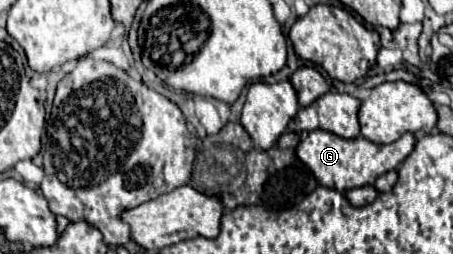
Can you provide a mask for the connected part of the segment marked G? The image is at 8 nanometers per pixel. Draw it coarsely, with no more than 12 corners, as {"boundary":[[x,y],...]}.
{"boundary":[[313,130],[297,156],[319,184],[345,192],[397,170],[415,148]]}

